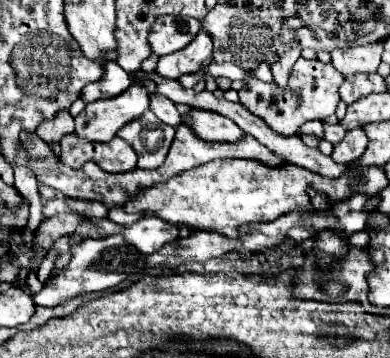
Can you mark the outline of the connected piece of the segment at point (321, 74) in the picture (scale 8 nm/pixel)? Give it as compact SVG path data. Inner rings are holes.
M298 58L290 72L290 80L286 88L280 88L276 82L262 82L258 78L248 76L244 78L244 88L238 90L238 96L240 96L240 104L248 108L254 116L262 118L274 132L282 136L296 136L304 122L324 120L326 116L334 114L340 102L338 88L342 80L344 76L340 76L340 72L336 72L336 68L332 68L330 62L324 64L320 60Z

